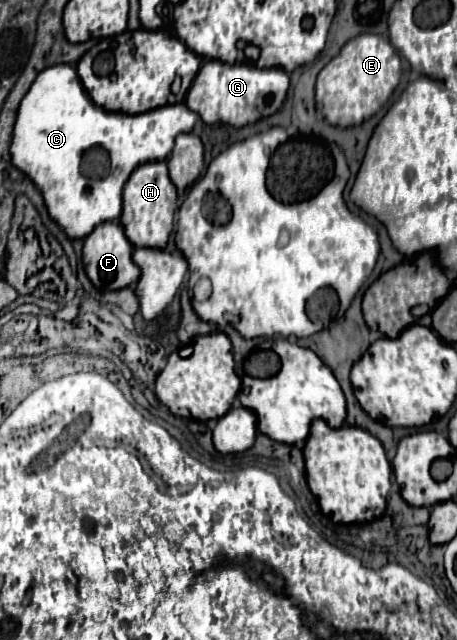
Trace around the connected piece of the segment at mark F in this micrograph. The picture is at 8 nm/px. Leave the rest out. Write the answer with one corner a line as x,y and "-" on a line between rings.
107,221
93,229
83,243
83,263
87,277
99,291
117,291
139,279
139,267
131,261
133,245
127,241
119,221

